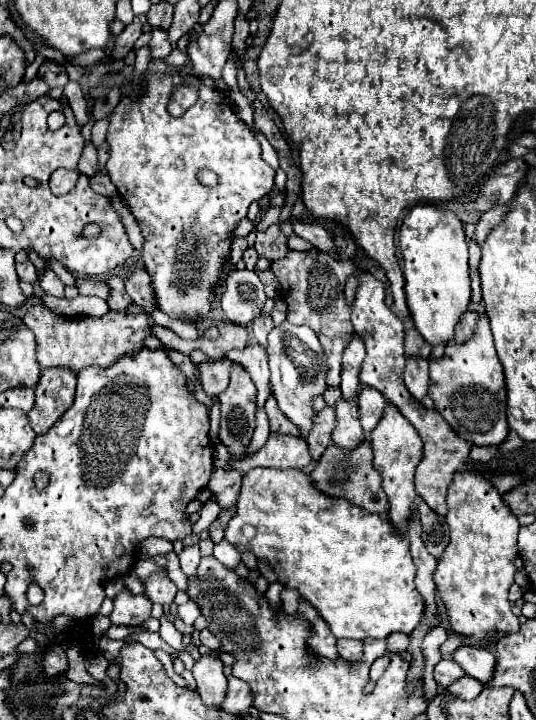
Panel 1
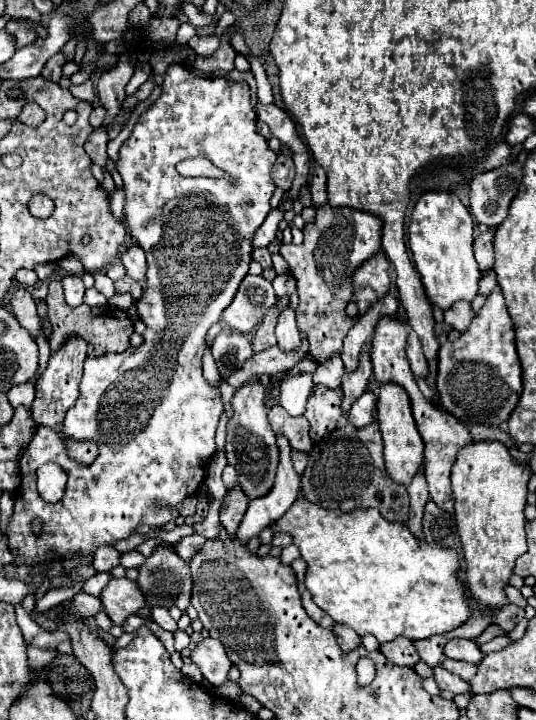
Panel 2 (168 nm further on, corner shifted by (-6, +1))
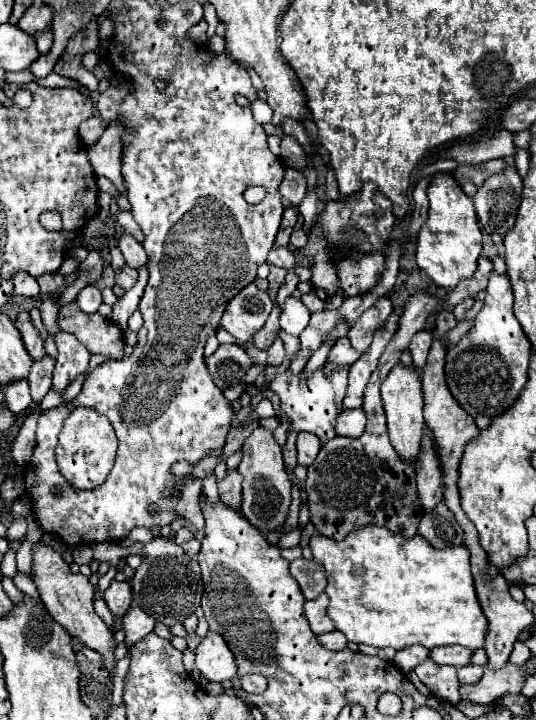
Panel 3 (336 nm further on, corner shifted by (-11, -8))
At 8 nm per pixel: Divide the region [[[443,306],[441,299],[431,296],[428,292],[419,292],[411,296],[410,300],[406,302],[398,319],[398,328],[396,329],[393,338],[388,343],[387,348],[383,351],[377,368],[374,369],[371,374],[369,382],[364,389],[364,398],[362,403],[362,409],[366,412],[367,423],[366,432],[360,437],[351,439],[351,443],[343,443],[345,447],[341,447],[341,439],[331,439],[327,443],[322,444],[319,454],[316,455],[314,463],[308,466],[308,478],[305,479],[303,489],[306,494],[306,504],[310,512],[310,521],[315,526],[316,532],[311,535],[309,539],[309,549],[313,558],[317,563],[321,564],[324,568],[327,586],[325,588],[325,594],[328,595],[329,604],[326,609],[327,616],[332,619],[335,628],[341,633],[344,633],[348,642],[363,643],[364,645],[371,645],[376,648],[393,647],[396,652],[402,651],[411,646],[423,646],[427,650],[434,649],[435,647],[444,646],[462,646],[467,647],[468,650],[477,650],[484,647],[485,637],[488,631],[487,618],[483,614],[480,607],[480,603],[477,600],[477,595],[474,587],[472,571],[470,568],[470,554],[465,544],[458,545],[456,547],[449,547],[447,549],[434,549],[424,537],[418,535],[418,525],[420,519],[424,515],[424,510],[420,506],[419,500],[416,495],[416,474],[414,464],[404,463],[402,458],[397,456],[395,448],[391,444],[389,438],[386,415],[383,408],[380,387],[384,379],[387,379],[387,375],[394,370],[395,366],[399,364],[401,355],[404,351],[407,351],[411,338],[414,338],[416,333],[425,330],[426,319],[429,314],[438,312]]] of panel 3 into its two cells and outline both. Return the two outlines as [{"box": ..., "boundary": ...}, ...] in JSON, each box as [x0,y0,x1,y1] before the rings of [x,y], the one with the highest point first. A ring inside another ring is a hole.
[{"box":[303,292,442,541],"boundary":[[[428,292],[411,296],[400,314],[393,338],[379,358],[377,368],[364,389],[362,409],[367,416],[366,432],[351,439],[351,443],[343,443],[345,447],[341,447],[341,439],[327,441],[322,444],[314,463],[308,466],[308,478],[305,479],[303,489],[310,521],[318,534],[341,541],[358,527],[374,524],[387,527],[387,530],[404,536],[404,539],[418,535],[418,525],[424,510],[416,495],[414,464],[404,463],[391,444],[380,387],[391,370],[399,364],[402,353],[409,348],[411,338],[425,330],[428,315],[438,312],[442,306],[442,300]]]},{"box":[308,524,488,652],"boundary":[[[368,524],[351,531],[341,541],[315,532],[308,546],[312,559],[321,564],[326,574],[324,593],[329,599],[327,616],[332,619],[335,628],[344,633],[348,642],[376,648],[393,647],[396,652],[411,646],[423,646],[430,650],[454,645],[473,651],[484,647],[488,622],[477,600],[470,554],[465,544],[434,549],[421,535],[404,539],[404,536],[387,530],[387,527]]]}]

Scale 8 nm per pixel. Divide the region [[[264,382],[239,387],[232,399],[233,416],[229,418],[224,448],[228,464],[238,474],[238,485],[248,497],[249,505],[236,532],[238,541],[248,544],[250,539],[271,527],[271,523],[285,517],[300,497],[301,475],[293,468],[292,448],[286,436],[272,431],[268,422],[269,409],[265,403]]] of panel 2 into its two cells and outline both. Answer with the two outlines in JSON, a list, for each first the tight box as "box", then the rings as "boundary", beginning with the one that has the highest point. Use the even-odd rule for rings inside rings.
[{"box":[224,382,279,501],"boundary":[[[264,382],[239,387],[232,399],[233,416],[229,418],[224,448],[228,464],[234,466],[238,474],[238,485],[248,501],[270,493],[275,482],[279,464],[279,448],[276,433],[268,422],[269,409],[265,403]]]},{"box":[236,433,301,544],"boundary":[[[276,433],[277,445],[279,448],[279,464],[277,467],[275,482],[272,490],[266,496],[256,498],[255,500],[249,501],[248,508],[243,516],[243,520],[240,522],[240,527],[236,532],[238,541],[243,544],[248,544],[250,539],[266,529],[271,527],[271,523],[277,522],[280,518],[285,517],[286,512],[294,504],[298,497],[300,497],[301,489],[301,475],[297,474],[293,468],[291,453],[292,448],[286,436],[281,433]]]}]

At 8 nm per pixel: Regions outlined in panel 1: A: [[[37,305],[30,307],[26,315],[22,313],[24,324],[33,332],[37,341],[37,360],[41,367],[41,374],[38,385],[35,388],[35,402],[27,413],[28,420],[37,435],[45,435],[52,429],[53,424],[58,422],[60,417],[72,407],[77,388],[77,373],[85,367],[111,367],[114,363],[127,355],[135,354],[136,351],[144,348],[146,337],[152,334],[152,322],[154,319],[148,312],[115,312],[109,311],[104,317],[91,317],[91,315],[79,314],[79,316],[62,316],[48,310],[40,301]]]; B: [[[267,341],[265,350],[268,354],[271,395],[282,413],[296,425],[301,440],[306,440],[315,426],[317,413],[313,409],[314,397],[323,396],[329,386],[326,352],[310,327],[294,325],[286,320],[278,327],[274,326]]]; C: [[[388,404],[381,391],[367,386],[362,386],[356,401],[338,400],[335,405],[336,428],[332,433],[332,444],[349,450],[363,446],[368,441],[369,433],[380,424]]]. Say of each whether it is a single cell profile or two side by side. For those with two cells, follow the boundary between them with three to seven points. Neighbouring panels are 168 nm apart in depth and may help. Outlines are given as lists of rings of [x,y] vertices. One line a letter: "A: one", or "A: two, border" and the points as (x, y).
A: two, border (41, 370), (44, 367), (60, 367), (71, 370), (76, 374)
B: one
C: two, border (356, 401), (359, 421), (367, 437)

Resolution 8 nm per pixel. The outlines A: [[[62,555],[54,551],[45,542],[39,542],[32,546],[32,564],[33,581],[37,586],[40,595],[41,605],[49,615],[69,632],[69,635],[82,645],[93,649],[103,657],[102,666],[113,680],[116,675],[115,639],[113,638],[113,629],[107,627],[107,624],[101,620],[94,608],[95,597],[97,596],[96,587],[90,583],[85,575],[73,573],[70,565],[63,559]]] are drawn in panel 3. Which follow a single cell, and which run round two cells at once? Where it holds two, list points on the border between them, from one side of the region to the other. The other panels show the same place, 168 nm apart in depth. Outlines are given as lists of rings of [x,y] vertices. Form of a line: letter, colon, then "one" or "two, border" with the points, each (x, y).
A: one

